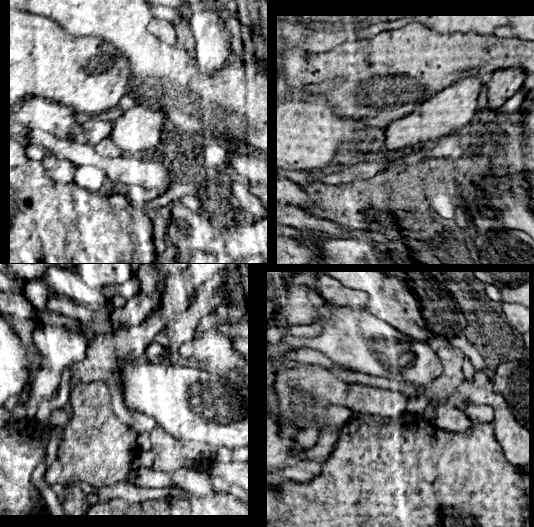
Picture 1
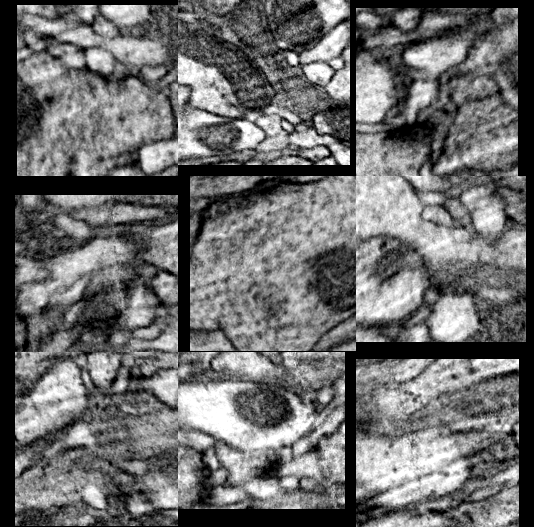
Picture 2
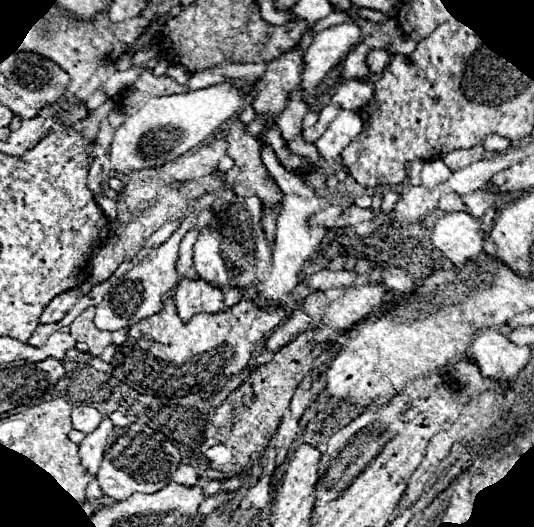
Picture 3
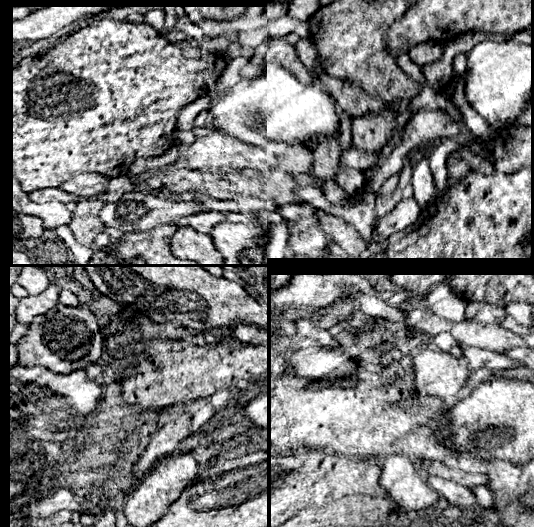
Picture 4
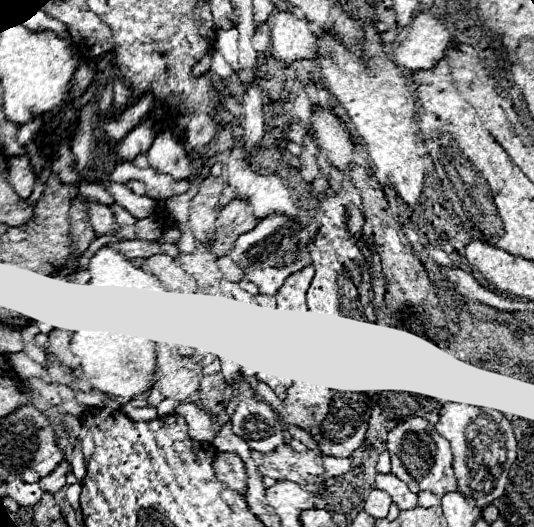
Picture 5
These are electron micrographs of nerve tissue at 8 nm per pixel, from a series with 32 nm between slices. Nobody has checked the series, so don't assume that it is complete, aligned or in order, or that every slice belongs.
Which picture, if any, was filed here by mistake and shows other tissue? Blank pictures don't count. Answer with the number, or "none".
none

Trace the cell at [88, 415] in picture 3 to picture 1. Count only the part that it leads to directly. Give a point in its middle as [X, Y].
[521, 318]

